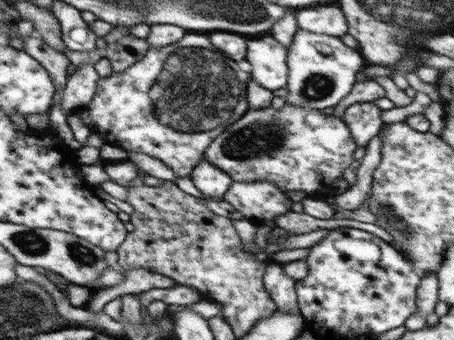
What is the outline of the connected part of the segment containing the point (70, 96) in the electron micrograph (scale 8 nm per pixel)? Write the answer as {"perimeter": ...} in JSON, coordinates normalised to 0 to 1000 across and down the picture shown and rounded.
{"perimeter":[[[200,182],[170,200],[148,229],[132,309],[137,329],[150,338],[156,329],[187,318],[211,271],[214,235],[218,229],[216,215],[207,203],[207,188]]]}

